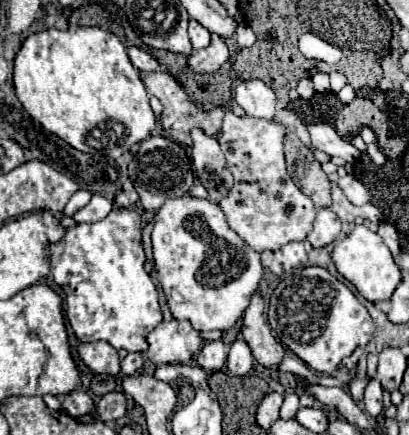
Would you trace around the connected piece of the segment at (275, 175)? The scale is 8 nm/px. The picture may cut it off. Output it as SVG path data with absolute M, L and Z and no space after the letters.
M226 109L218 143L234 175L232 191L220 201L228 225L254 249L276 251L290 241L304 241L312 231L316 207L290 179L284 163L284 127L252 117L236 117Z

